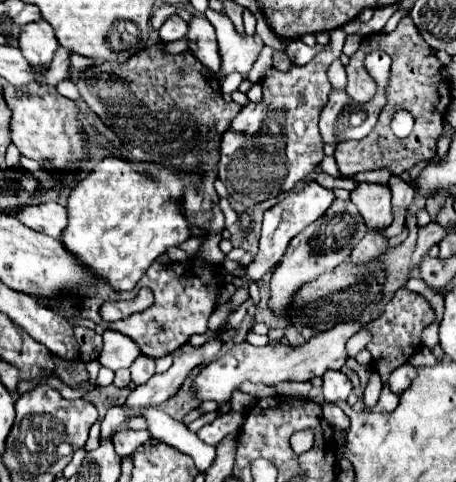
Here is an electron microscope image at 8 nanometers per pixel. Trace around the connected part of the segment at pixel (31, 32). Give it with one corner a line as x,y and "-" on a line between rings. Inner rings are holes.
41,19
41,21
35,21
33,25
25,25
25,29
21,29
19,47
21,47
23,57
33,67
33,71
41,73
41,71
49,69
59,43
53,33
53,27

